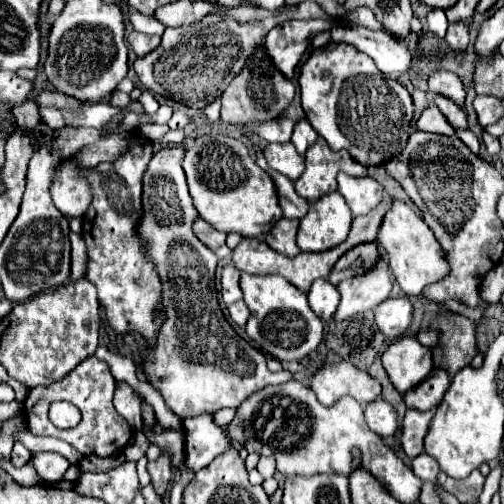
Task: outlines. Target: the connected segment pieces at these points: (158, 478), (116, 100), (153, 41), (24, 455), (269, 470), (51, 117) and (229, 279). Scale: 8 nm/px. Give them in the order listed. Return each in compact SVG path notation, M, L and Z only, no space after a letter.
M162 451L156 461L148 463L148 473L152 477L152 485L158 489L160 495L164 495L170 475L172 475L172 457Z
M114 91L112 95L110 95L110 101L108 101L112 107L118 107L118 109L126 109L130 103L132 103L132 99L130 99L130 95L128 93L120 93L120 91Z
M132 31L128 35L128 43L134 49L134 53L140 57L140 55L146 55L146 53L154 51L160 45L160 37L158 35L144 35L144 33Z
M14 443L12 457L10 457L12 465L14 465L14 467L24 467L28 459L30 459L30 451L28 451L28 449L26 449L22 443Z
M260 457L260 461L258 461L258 471L260 471L260 475L262 475L264 479L272 477L272 475L276 473L274 459L272 459L272 457Z
M40 107L40 115L42 115L42 123L46 127L54 129L54 131L64 127L64 119L62 119L60 109L56 109L56 107Z
M230 263L222 271L222 299L226 305L236 303L242 299L242 289L240 289L240 271Z

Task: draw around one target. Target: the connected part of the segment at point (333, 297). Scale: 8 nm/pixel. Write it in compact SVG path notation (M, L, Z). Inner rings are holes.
M318 279L318 281L314 281L314 285L312 285L310 293L308 293L308 301L310 301L312 311L320 319L328 321L328 319L334 317L334 311L336 311L338 303L340 303L340 293L326 279Z

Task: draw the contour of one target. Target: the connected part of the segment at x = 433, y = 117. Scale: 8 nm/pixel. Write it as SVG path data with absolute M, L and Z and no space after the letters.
M428 107L420 119L418 119L418 129L426 133L438 133L438 135L454 135L454 127L446 121L446 117L438 111L438 107Z

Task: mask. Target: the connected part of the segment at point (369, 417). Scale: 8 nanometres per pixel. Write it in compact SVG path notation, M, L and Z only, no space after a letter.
M382 399L372 401L370 405L366 405L364 415L368 427L376 431L380 437L390 437L398 433L398 413L390 403Z

